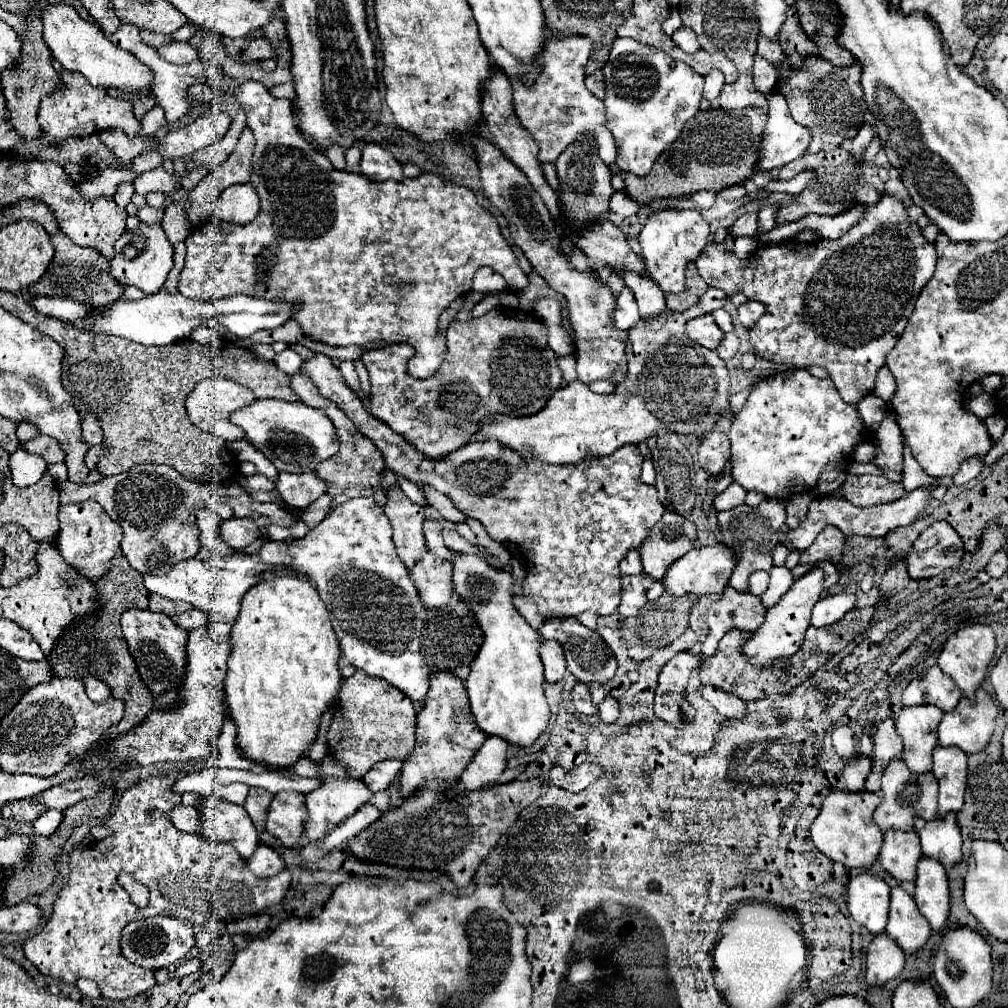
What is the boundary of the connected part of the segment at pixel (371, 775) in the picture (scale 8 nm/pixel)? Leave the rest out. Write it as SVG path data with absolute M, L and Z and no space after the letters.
M384 759L376 765L372 765L372 769L364 775L364 783L368 785L368 789L372 793L388 789L394 783L396 775L400 773L402 763L404 763L402 759Z

